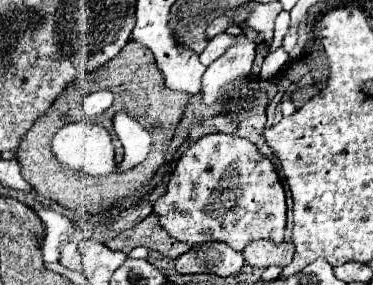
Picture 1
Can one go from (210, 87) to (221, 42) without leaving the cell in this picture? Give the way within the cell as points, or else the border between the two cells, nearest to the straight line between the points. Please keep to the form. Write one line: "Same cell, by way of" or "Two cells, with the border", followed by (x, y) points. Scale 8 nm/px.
Two cells, with the border (206, 67), (209, 67), (215, 60), (217, 60), (217, 58), (220, 58), (231, 46), (234, 46), (236, 43), (238, 43), (239, 37)

